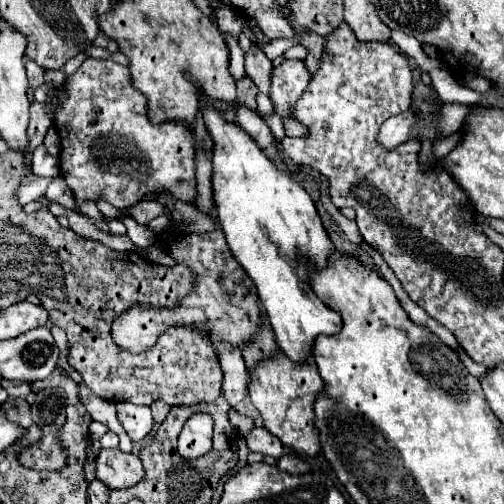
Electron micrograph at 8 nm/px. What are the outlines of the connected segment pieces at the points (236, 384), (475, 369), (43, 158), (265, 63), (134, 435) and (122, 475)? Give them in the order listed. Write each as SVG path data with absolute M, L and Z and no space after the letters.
M218 345L218 359L220 367L224 371L224 383L222 383L222 397L236 407L246 391L248 391L248 371L244 367L244 359L238 349L230 349L230 345Z
M462 353L462 355L460 355L460 359L462 359L462 363L466 365L466 369L468 369L476 379L480 379L480 377L484 379L484 377L486 377L488 367L484 367L484 365L480 365L480 363L474 363L466 353Z
M40 145L34 153L34 159L32 159L32 173L36 177L46 177L46 179L52 179L56 177L60 171L58 171L58 159L50 157L44 149L44 145Z
M252 45L250 51L246 53L246 73L256 83L258 91L264 95L268 95L272 89L272 81L270 81L272 69L274 69L272 61L256 45Z
M122 401L122 403L116 403L116 411L118 411L118 421L122 423L124 431L132 441L140 441L152 431L154 421L148 405L134 405L134 403Z
M100 449L96 457L96 479L108 489L126 489L144 479L144 467L138 455L120 449Z

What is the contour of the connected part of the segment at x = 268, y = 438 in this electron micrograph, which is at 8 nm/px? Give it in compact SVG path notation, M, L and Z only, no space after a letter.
M254 427L246 435L246 445L248 445L250 451L258 451L258 453L270 455L274 459L278 459L284 451L284 447L280 447L280 439L270 435L270 431L264 429L264 427Z

